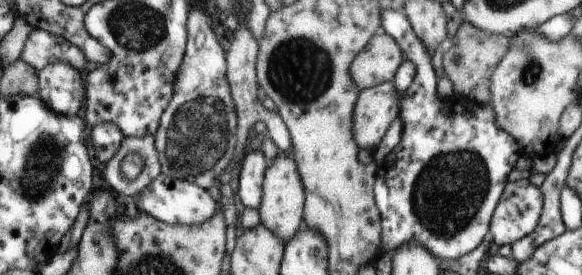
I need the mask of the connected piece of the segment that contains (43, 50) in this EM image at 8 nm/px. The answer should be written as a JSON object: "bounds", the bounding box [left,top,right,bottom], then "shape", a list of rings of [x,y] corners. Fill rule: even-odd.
{"bounds":[18,30,88,72],"shape":[[[32,30],[28,34],[28,40],[24,42],[24,48],[18,60],[32,66],[36,72],[40,72],[44,66],[54,62],[72,64],[76,70],[82,70],[82,72],[88,70],[82,52],[74,44],[46,30]]]}

